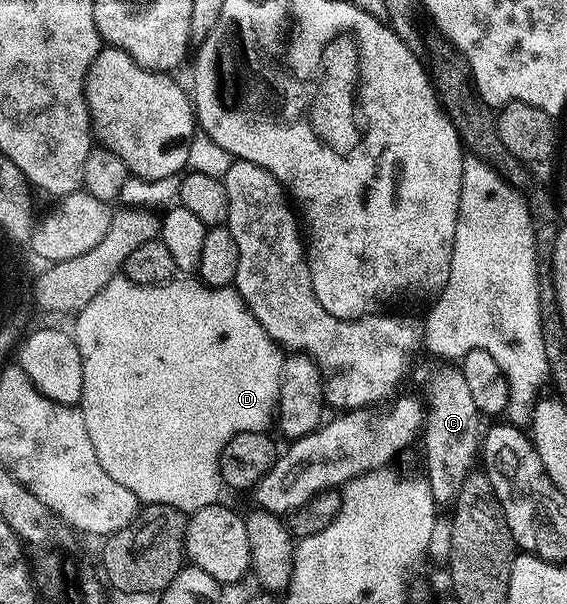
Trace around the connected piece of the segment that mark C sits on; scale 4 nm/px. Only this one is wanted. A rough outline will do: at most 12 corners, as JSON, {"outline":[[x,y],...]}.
{"outline":[[442,363],[424,396],[424,479],[457,498],[480,451],[461,368]]}

